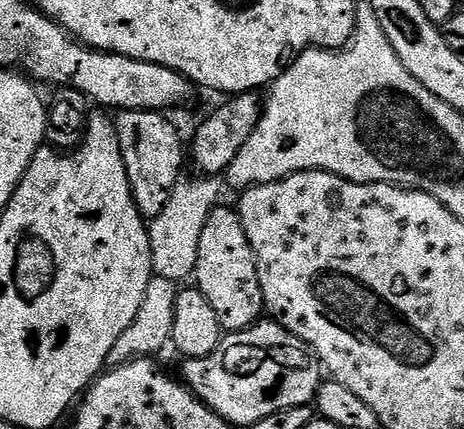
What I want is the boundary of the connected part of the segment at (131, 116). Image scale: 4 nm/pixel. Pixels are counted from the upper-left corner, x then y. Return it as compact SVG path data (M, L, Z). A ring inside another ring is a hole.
M125 109L115 114L114 120L118 131L118 143L122 147L122 159L126 163L126 175L130 179L130 191L134 195L134 203L138 211L144 216L145 222L150 223L162 210L174 191L174 187L182 180L180 168L186 165L186 141L180 138L176 125L167 121L163 112L151 113L145 109Z

